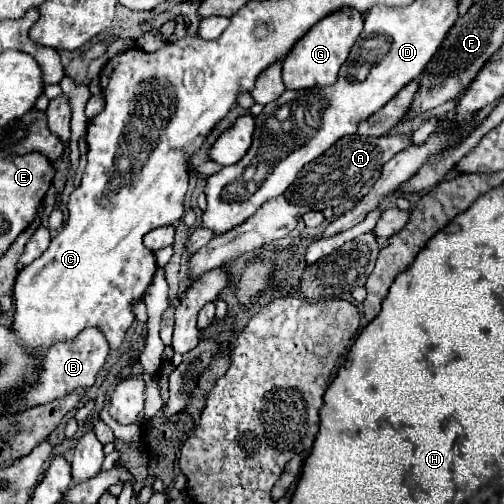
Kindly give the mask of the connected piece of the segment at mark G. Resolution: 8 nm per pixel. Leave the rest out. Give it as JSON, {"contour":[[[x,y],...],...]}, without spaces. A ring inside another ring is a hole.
{"contour":[[[340,8],[332,12],[330,16],[322,18],[312,26],[288,52],[288,56],[282,60],[284,70],[282,70],[282,80],[284,86],[290,90],[302,90],[302,88],[312,88],[312,86],[328,86],[334,84],[338,78],[338,70],[348,58],[348,52],[356,38],[362,32],[362,14],[352,10],[352,8]]]}

